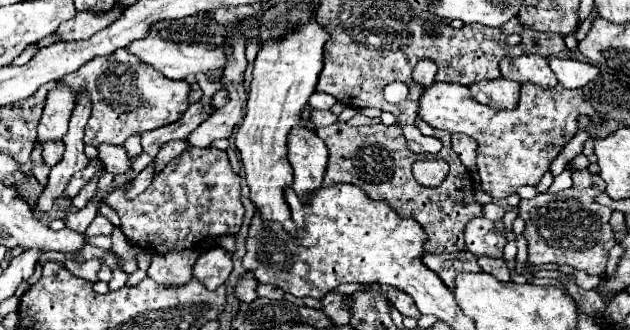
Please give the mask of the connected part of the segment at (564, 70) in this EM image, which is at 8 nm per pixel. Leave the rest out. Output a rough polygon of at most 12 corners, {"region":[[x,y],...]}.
{"region":[[552,58],[564,88],[584,88],[600,74],[578,60]]}

